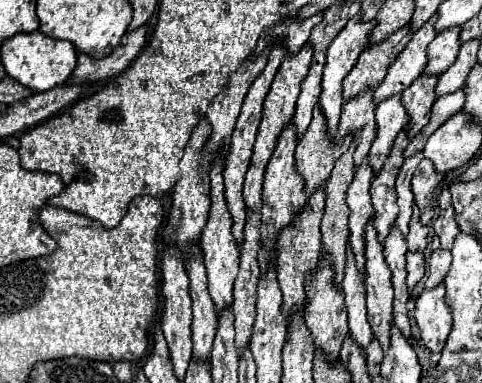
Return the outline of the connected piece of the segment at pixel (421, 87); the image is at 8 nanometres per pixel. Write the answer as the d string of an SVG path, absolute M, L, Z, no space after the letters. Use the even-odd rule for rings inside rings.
M418 77L414 83L402 91L402 105L408 111L408 139L414 139L414 135L428 123L432 103L436 101L434 87L438 77Z

